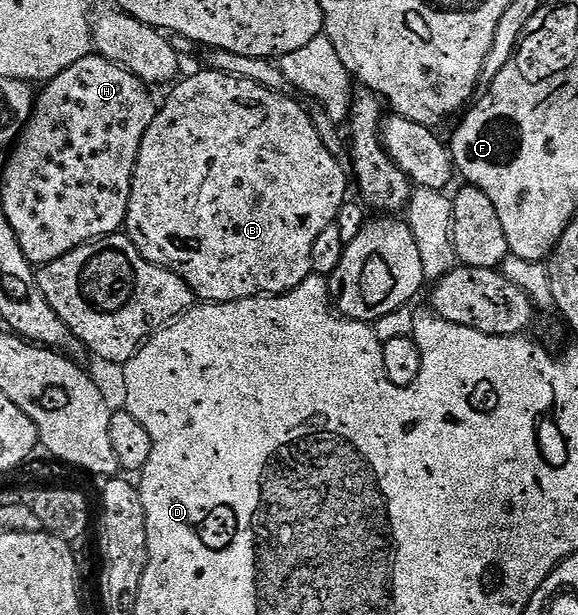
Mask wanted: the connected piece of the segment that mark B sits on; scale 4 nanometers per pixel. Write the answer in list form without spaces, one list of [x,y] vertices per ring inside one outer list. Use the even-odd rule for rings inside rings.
[[[199,71],[196,75],[180,78],[178,82],[170,88],[171,96],[167,99],[167,104],[160,106],[156,110],[153,117],[153,125],[149,125],[149,129],[145,133],[145,137],[141,141],[141,149],[137,157],[137,165],[133,173],[133,181],[131,182],[131,196],[129,197],[129,209],[127,210],[127,222],[125,224],[125,234],[127,238],[133,241],[133,245],[137,245],[137,249],[141,253],[141,257],[145,257],[153,265],[169,269],[173,273],[177,273],[177,277],[181,277],[181,281],[185,281],[185,285],[189,285],[191,292],[195,294],[196,300],[206,301],[209,303],[232,303],[238,299],[253,299],[256,297],[266,297],[268,295],[283,295],[287,291],[292,291],[311,276],[311,254],[313,253],[313,241],[317,241],[317,237],[321,237],[321,233],[325,233],[334,224],[335,219],[339,216],[339,210],[344,203],[348,202],[347,183],[349,187],[349,175],[341,164],[335,160],[335,155],[329,148],[323,144],[323,139],[319,136],[319,131],[315,128],[313,120],[307,116],[307,111],[302,107],[304,104],[298,98],[290,99],[287,95],[282,95],[279,91],[270,91],[267,87],[262,87],[259,83],[254,83],[251,79],[238,79],[235,75],[226,75],[223,71]]]

